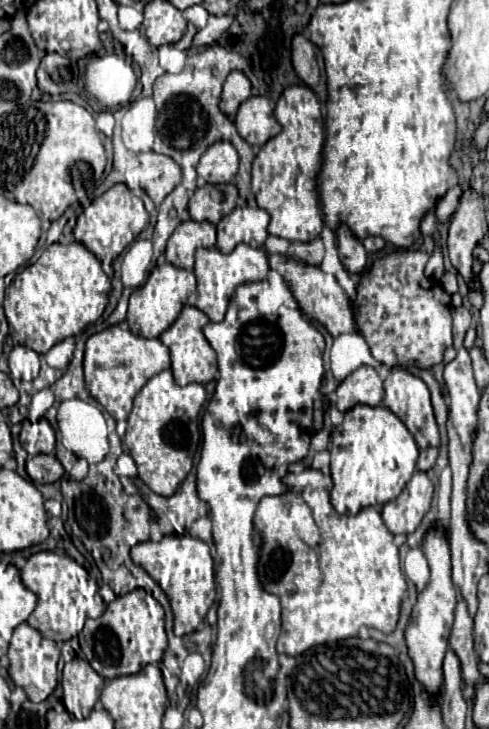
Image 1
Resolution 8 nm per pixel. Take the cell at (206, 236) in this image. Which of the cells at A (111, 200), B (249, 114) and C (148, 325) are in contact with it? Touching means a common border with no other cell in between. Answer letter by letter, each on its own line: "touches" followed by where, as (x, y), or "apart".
A: apart
B: apart
C: touches (180, 267)

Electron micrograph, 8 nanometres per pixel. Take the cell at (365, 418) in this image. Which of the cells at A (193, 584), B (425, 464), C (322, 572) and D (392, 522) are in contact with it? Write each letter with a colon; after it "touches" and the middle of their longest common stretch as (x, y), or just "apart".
A: apart
B: touches (416, 459)
C: touches (344, 513)
D: touches (400, 491)

